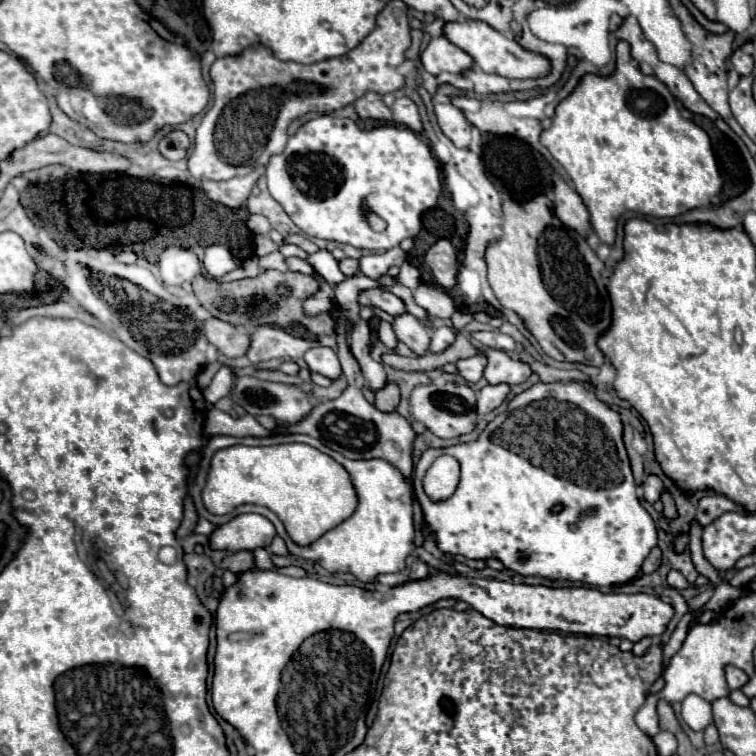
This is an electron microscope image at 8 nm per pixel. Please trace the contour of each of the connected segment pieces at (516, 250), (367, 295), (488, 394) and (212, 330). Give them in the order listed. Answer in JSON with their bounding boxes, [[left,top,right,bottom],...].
[[485,193,611,365],[359,287,405,315],[477,383,509,415],[205,317,249,357]]

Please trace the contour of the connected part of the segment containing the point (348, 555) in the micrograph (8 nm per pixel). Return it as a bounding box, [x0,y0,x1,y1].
[188,433,415,583]

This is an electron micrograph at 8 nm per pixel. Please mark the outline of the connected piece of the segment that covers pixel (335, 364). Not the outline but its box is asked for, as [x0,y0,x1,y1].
[305,347,341,379]

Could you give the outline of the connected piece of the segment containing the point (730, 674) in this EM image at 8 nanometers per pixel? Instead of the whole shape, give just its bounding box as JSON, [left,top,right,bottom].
[725,665,749,691]

